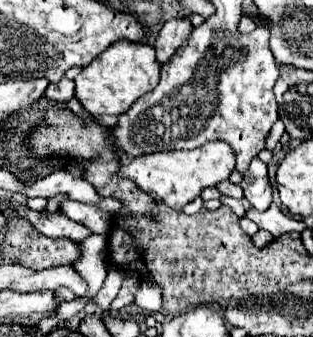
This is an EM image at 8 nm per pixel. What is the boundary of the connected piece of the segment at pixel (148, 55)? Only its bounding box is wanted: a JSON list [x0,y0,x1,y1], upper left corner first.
[75,40,161,118]

